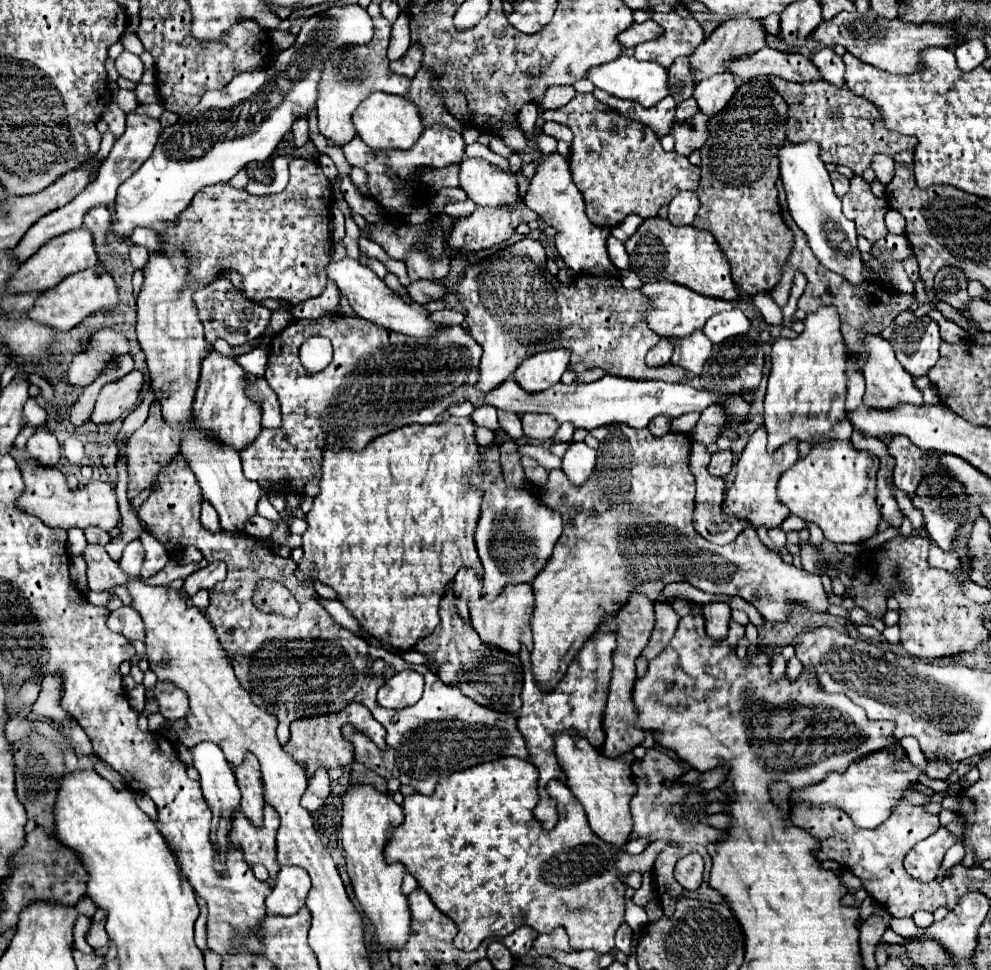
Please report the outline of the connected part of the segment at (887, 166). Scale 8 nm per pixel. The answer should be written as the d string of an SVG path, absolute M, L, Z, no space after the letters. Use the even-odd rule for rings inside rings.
M876 154L872 158L872 164L870 164L876 174L876 178L884 186L890 183L894 177L895 162L890 156L884 156L884 154Z

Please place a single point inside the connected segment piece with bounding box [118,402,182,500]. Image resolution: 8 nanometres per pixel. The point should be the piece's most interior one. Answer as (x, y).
(150, 449)

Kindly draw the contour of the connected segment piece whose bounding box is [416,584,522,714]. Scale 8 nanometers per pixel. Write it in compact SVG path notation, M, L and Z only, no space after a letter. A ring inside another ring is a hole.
M452 584L446 596L440 602L440 626L426 638L416 644L416 650L422 652L428 660L436 660L440 670L436 672L440 680L448 686L456 686L462 690L464 696L472 698L474 702L488 706L498 712L518 714L520 710L520 690L522 690L522 666L516 654L508 654L498 648L486 648L484 642L478 640L478 634L472 626L464 624L456 612L456 604Z

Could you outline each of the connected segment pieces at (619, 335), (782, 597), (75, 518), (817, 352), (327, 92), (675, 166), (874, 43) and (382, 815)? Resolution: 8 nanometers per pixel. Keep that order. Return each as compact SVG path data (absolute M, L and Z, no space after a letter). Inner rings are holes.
M524 238L514 246L492 254L488 262L482 260L478 264L472 264L458 282L458 300L466 308L466 324L470 336L476 338L476 342L482 346L480 380L476 382L476 388L480 388L480 392L492 392L492 388L498 388L528 356L560 346L572 352L568 364L570 372L602 368L610 376L630 380L684 382L684 368L672 364L668 364L666 368L648 368L644 362L648 350L658 344L660 336L640 320L640 314L644 314L644 308L648 308L648 300L644 294L640 294L640 290L626 290L618 278L608 276L578 276L578 282L560 284L558 278L548 272L546 252L538 240Z
M616 424L616 426L604 426L604 428L596 428L592 430L592 436L596 436L600 440L600 448L598 448L598 456L596 456L596 468L594 474L584 482L582 488L576 488L574 484L570 484L568 476L564 476L562 470L550 470L548 482L542 488L542 500L546 506L558 510L562 514L564 520L564 534L560 536L560 540L554 546L554 554L548 560L548 564L544 566L544 570L534 578L532 582L532 590L534 590L534 612L532 612L532 620L530 620L530 628L534 634L534 650L530 654L532 660L532 674L536 676L536 682L540 684L540 688L554 688L560 682L560 676L564 676L564 672L568 670L568 666L572 664L572 660L576 658L576 652L584 646L584 640L588 640L588 636L592 636L592 632L596 632L596 628L600 628L600 624L604 624L604 620L610 620L612 616L616 616L618 608L622 608L628 602L628 596L632 592L640 592L644 596L648 596L652 602L658 600L658 596L662 594L664 586L670 582L688 582L696 588L700 588L702 592L710 592L710 594L724 594L724 596L740 596L746 602L750 602L752 606L756 606L756 610L762 614L764 620L770 622L786 622L790 616L790 610L786 608L786 604L798 602L798 604L806 604L810 610L814 612L828 612L828 596L822 588L822 580L820 576L808 574L802 568L796 568L792 564L784 564L780 554L768 550L754 528L746 528L738 534L738 538L730 544L730 546L716 546L708 540L704 540L702 536L698 536L694 524L692 524L692 512L694 512L694 492L696 492L696 480L688 468L690 462L690 438L686 433L670 432L662 438L656 438L650 434L648 428L636 430L636 428L628 428L624 424Z
M36 460L18 462L18 468L24 478L24 492L18 500L18 508L32 516L38 516L50 528L88 528L98 526L102 530L112 530L120 526L118 520L118 502L116 492L108 482L90 482L76 490L70 490L66 476L58 468L42 468Z
M818 308L816 314L808 314L804 326L798 338L778 338L772 346L772 372L764 398L764 426L770 454L790 440L816 446L820 440L848 440L852 434L852 424L844 412L846 346L836 308Z
M386 20L374 22L374 38L368 44L338 48L324 62L324 72L320 76L320 92L316 102L318 126L322 136L326 136L326 140L330 140L338 148L342 148L348 140L356 136L356 130L352 126L352 112L366 96L378 90L404 96L410 88L410 80L406 76L398 76L388 68L388 58L386 58L388 40L390 40L390 22Z
M576 94L572 102L558 110L544 110L544 120L566 124L574 132L570 146L570 172L576 188L586 202L586 214L592 224L614 228L626 216L656 216L664 204L682 192L696 190L700 168L676 152L664 152L660 138L642 122L630 120L610 106L598 102L592 94Z
M868 10L864 14L852 14L852 12L840 12L834 16L830 22L820 22L820 26L812 32L812 40L822 42L824 46L836 46L842 44L850 54L860 58L866 64L872 64L880 70L886 72L896 72L896 74L914 74L922 68L920 52L930 46L940 46L940 48L952 48L960 46L964 40L956 40L952 36L952 28L944 28L944 24L908 24L900 18L896 20L886 20L876 16L876 12Z
M354 784L342 794L342 826L338 832L338 848L346 858L354 894L376 930L376 940L386 948L402 948L410 934L408 898L400 890L404 868L400 864L388 864L382 854L388 836L392 836L402 822L402 806L398 806L390 794L384 794L374 786Z

